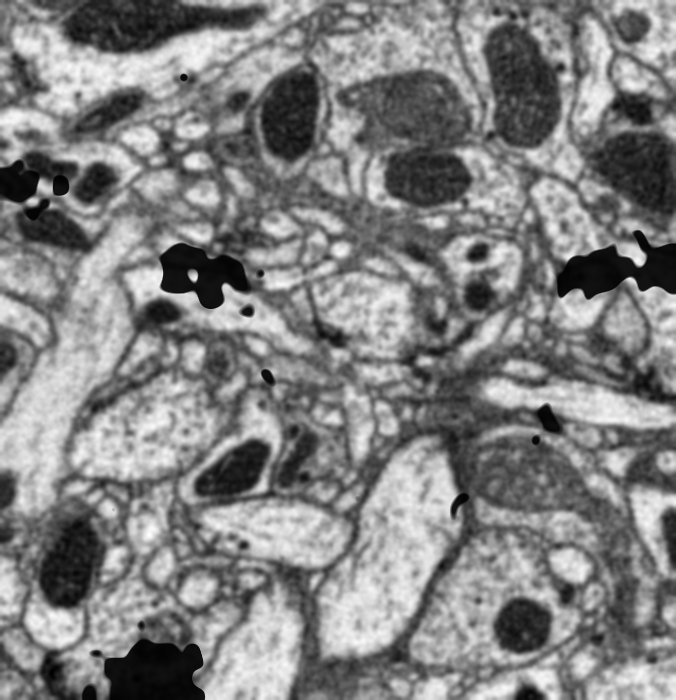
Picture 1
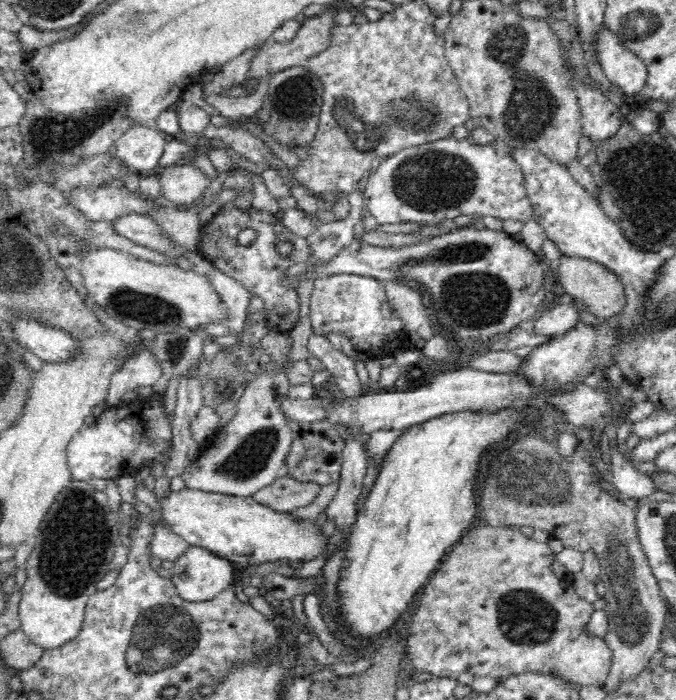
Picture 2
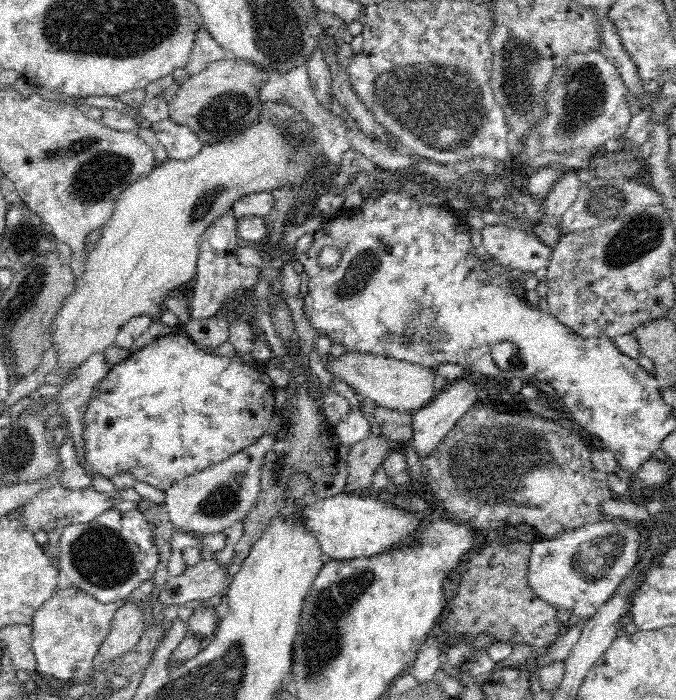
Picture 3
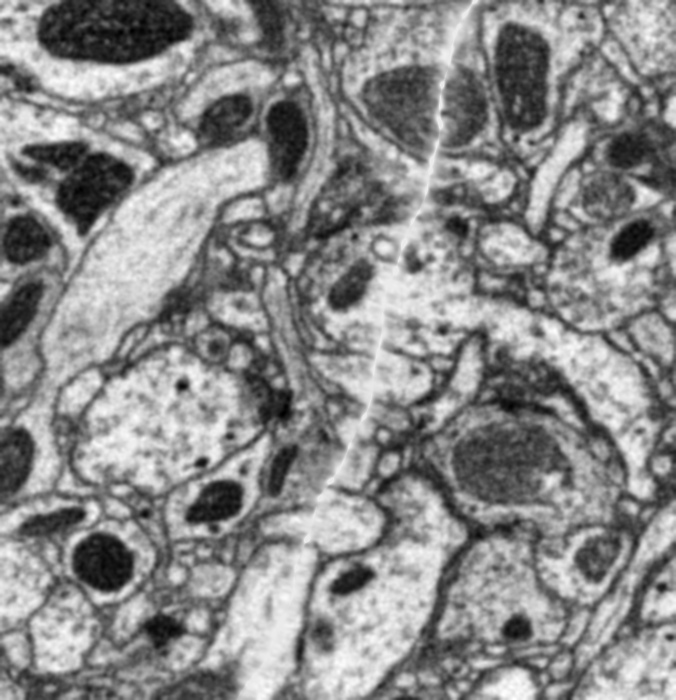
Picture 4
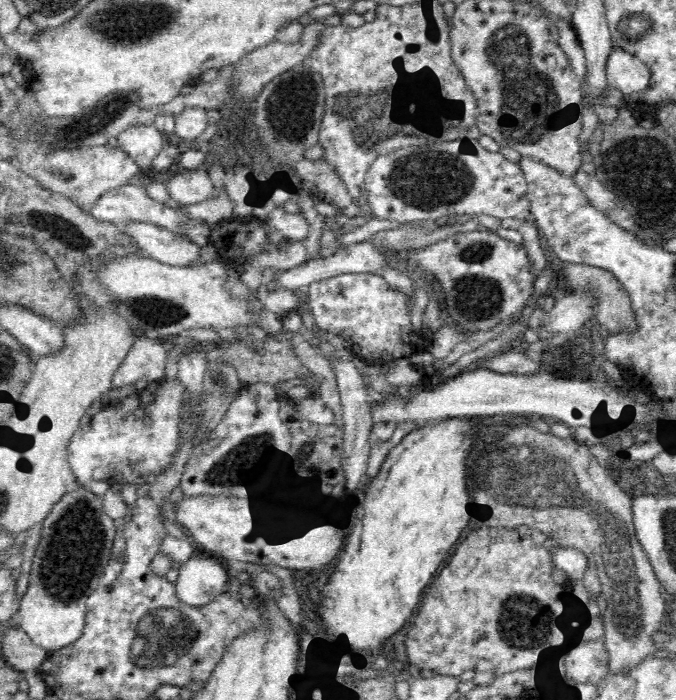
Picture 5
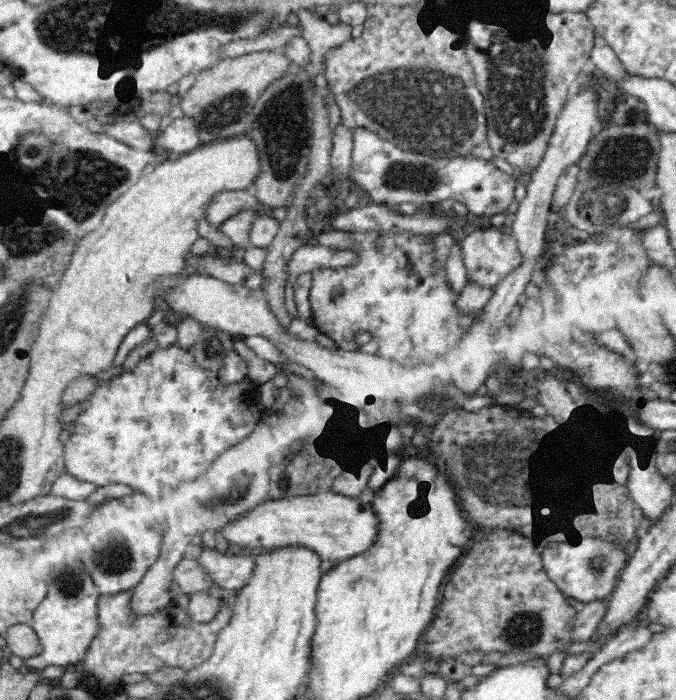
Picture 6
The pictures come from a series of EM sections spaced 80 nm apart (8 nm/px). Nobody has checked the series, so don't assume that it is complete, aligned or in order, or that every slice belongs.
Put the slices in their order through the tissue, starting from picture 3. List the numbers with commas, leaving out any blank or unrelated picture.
3, 4, 6, 1, 5, 2

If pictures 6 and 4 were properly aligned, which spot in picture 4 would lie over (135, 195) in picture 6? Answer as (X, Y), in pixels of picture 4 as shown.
(138, 198)

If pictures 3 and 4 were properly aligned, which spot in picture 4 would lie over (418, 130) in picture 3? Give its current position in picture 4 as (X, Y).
(417, 135)

